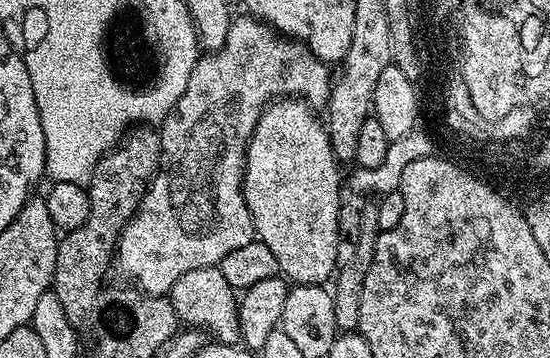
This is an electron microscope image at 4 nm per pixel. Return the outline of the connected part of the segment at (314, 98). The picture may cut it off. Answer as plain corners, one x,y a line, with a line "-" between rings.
255,16
233,17
230,28
224,37
224,43
217,50
201,53
200,58
194,64
194,72
190,72
190,81
186,83
186,92
178,100
178,104
168,113
162,125
159,127
160,143
162,144
162,156
160,157
160,169
152,177
148,184
148,191
140,202
135,216
126,224
126,228
120,233
120,244
114,255
115,269
120,269
132,282
141,286
143,293
148,296
164,296
171,291
178,276
186,276
186,272
194,272
194,268
206,268
207,266
219,266
224,256
234,249
242,248
244,244
250,244
256,238
256,229
250,216
250,208
244,203
244,155
248,153
248,142
252,139
254,128
262,116
265,106
281,98
298,98
308,103
313,108
324,108
328,105
328,98
332,95
332,83
334,74
329,63
321,58
315,58
307,45
293,40
272,29
268,23
261,21

